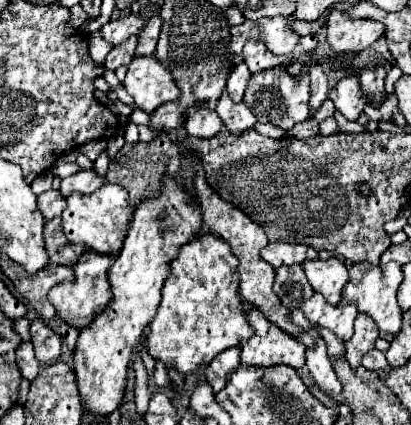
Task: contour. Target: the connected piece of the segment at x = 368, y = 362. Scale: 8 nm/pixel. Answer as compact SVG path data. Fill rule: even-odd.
M374 349L374 351L366 353L366 357L362 359L362 367L364 367L364 369L368 369L368 371L384 371L384 373L388 373L388 371L392 369L392 367L388 365L388 361L386 361L384 353L382 353L382 351L378 351L378 349Z

